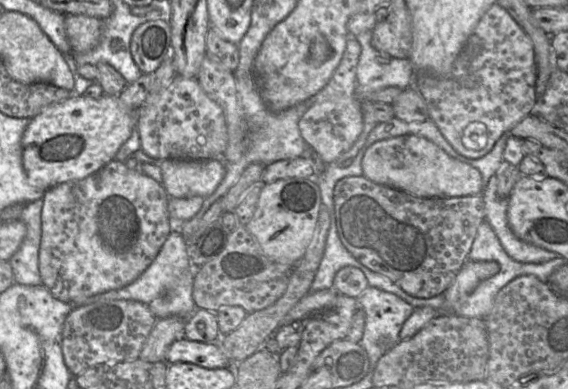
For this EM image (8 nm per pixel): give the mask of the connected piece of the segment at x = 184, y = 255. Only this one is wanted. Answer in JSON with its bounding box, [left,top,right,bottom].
[84,232,198,319]

